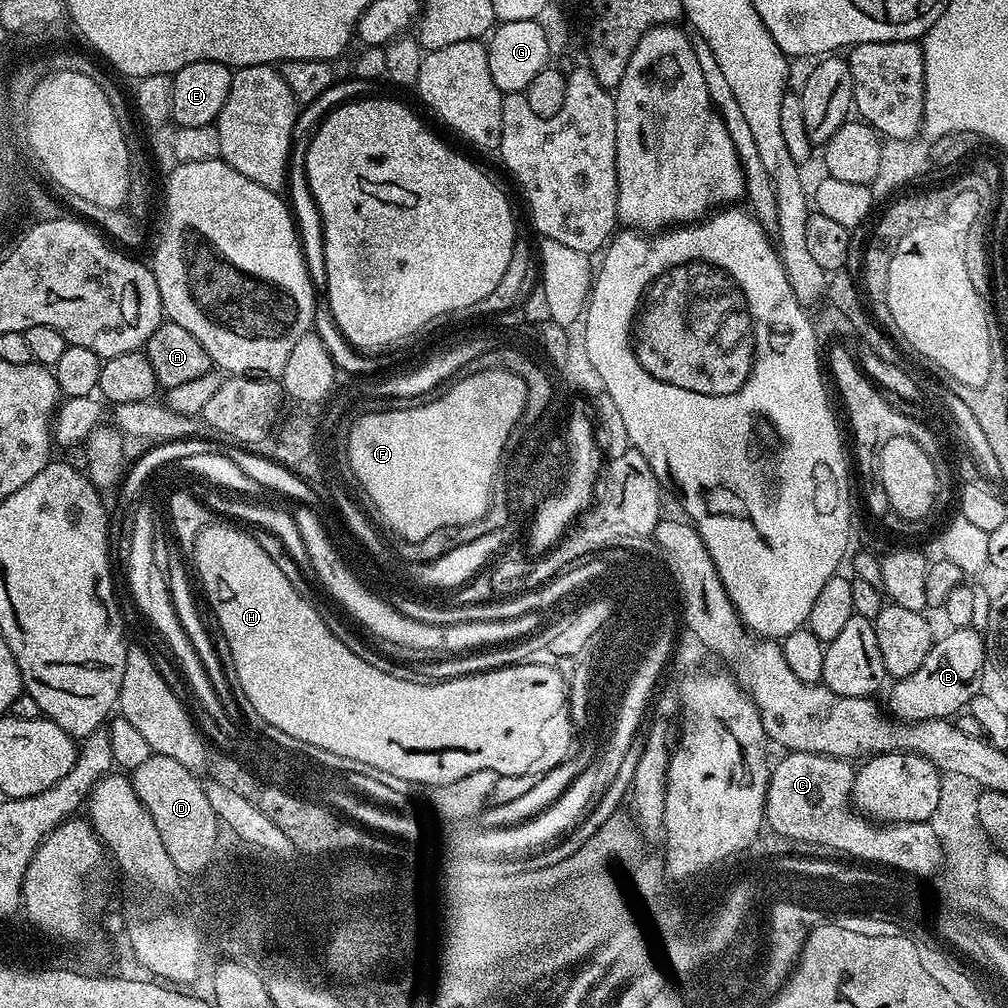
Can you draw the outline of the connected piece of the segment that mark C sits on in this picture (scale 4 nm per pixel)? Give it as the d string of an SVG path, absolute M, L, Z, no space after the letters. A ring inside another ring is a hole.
M788 752L784 754L784 757L782 757L777 764L775 761L774 767L771 769L768 777L768 793L766 794L766 802L764 803L764 819L767 827L769 829L772 827L778 835L785 836L788 840L801 840L804 844L821 844L824 848L833 848L836 852L845 852L848 856L857 856L860 860L856 860L860 862L870 862L866 860L873 860L873 862L871 862L873 865L883 866L885 869L895 870L900 874L911 874L916 878L921 878L920 876L926 876L926 878L931 877L934 873L936 864L939 862L937 859L937 843L940 841L939 837L936 836L935 830L932 829L932 825L928 822L919 824L918 822L910 821L904 823L881 823L863 814L857 814L854 811L853 805L850 803L852 799L853 775L853 765L849 763L849 761L839 760L837 756L823 756L822 754L814 754L813 752Z

